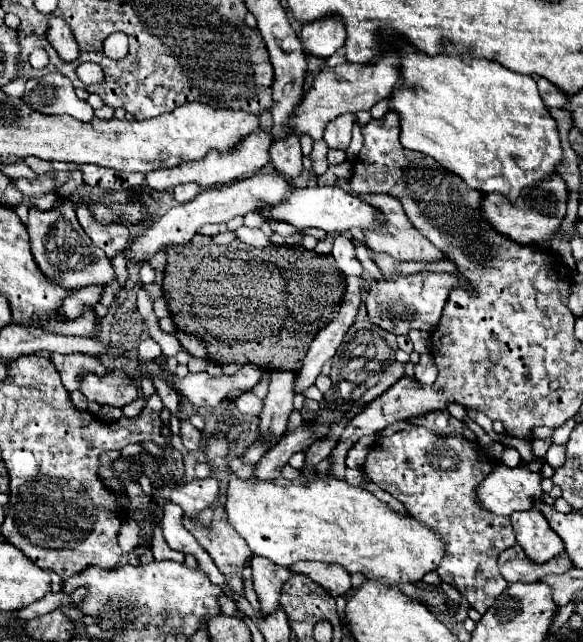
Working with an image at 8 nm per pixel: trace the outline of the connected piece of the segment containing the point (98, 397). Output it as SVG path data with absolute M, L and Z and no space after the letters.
M118 369L106 373L104 377L98 377L96 373L86 373L86 377L82 377L80 391L86 395L88 401L96 401L100 405L108 403L114 407L132 403L138 397L136 383Z

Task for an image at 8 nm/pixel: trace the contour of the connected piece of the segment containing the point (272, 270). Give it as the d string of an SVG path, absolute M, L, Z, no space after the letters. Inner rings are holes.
M196 233L182 249L168 249L162 291L176 329L190 331L190 335L198 337L208 351L208 361L218 365L242 365L252 361L266 371L298 371L310 341L314 341L318 331L338 313L346 291L346 277L344 273L338 273L334 257L320 255L300 245L252 247L240 241L216 245L210 237Z

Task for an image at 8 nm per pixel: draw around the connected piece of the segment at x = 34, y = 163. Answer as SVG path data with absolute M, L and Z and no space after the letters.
M26 157L26 159L18 159L18 161L28 163L36 173L50 173L50 167L52 167L48 161L42 161L42 159L36 159L36 157Z

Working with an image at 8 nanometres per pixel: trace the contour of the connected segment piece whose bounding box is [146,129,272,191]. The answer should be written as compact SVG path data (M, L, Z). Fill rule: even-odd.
M258 129L252 135L248 135L242 145L238 145L234 151L230 151L226 155L218 155L216 151L212 151L202 161L182 163L174 169L150 171L150 173L146 173L146 183L148 183L148 187L152 187L156 191L164 191L164 189L176 187L180 183L198 183L202 189L208 189L212 185L224 185L224 183L230 183L234 179L242 179L242 177L258 173L258 169L270 161L270 155L268 155L270 143L272 143L272 133L268 129Z

